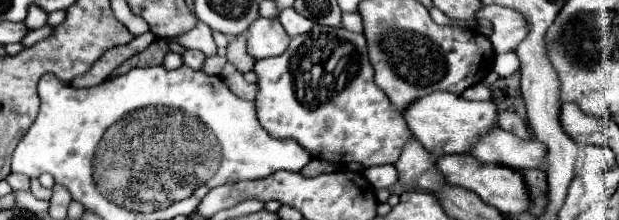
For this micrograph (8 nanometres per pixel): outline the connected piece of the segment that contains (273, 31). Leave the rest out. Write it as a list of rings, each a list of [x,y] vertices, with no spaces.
[[[257,17],[247,29],[247,53],[255,59],[275,57],[289,45],[289,35],[283,31],[279,19]]]

